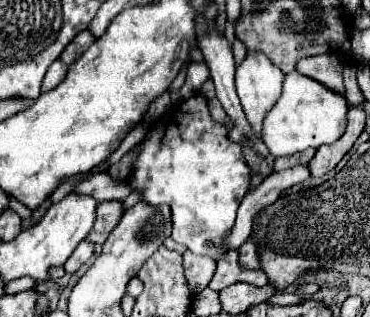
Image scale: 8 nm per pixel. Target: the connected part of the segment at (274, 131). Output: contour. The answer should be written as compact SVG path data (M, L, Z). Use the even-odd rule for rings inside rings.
M293 70L285 76L283 94L263 122L263 142L275 158L333 144L347 128L347 110L349 104L343 94L337 94L321 82Z

